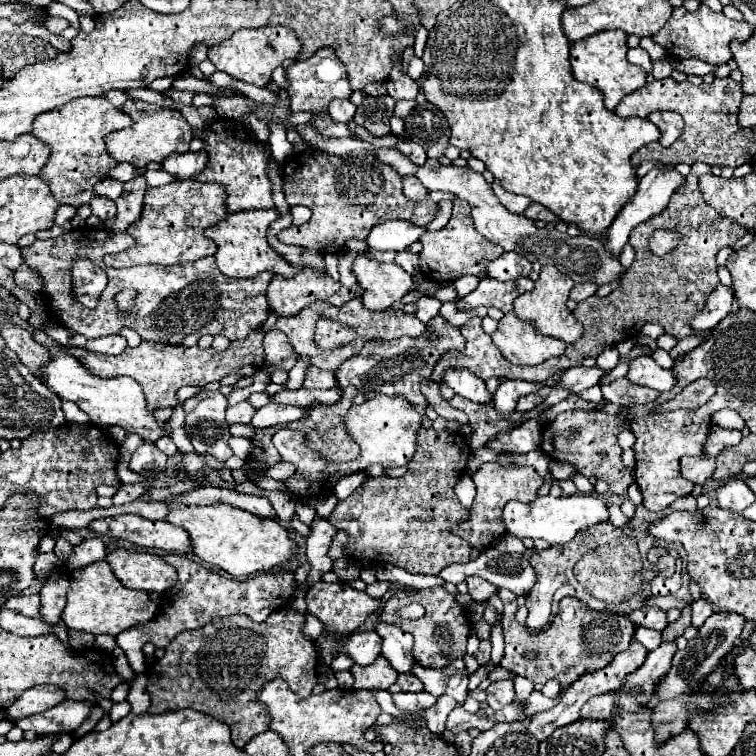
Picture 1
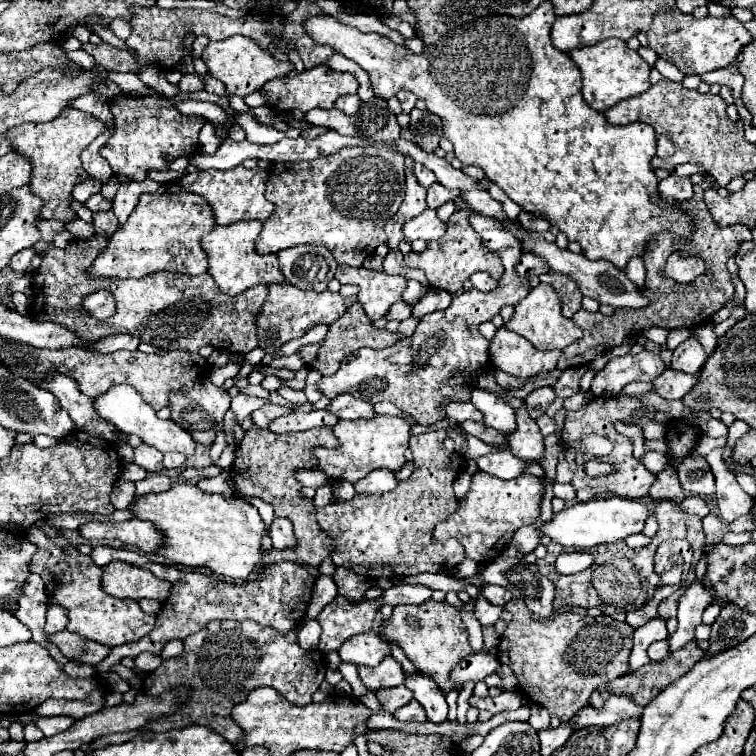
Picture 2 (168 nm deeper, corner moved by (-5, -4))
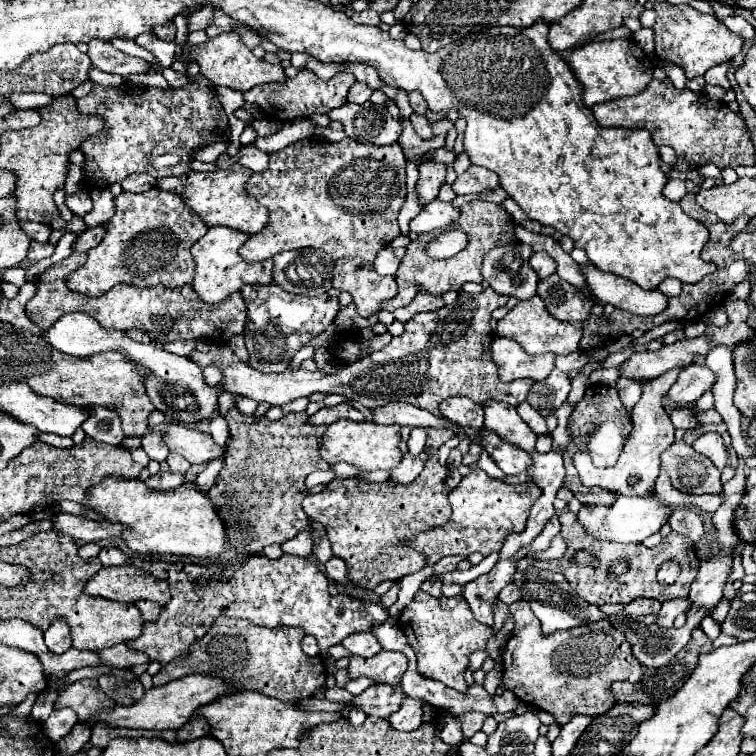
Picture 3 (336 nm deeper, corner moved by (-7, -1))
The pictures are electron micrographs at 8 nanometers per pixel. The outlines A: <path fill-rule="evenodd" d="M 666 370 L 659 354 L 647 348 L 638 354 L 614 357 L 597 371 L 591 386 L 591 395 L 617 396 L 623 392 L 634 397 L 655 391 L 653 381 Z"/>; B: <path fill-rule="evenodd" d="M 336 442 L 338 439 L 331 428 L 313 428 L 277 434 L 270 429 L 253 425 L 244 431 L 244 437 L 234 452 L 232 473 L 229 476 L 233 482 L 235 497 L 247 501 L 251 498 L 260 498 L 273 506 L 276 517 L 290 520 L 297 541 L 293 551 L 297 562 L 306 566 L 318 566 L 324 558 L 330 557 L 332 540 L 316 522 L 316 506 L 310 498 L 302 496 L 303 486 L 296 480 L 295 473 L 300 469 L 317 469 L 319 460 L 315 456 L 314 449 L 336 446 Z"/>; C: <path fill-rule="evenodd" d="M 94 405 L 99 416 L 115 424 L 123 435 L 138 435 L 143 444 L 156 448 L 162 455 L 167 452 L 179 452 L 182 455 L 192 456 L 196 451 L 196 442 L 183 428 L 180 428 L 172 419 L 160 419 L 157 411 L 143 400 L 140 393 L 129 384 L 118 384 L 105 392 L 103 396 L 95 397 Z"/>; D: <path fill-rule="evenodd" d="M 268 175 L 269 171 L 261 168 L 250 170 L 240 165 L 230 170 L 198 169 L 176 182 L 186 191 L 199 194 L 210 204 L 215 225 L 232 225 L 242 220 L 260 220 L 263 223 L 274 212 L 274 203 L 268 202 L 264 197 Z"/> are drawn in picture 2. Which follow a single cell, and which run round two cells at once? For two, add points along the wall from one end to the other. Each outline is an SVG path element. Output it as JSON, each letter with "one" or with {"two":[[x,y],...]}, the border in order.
{"A":{"two":[[652,383],[649,381],[632,381],[622,391]]},"B":"one","C":"one","D":"one"}

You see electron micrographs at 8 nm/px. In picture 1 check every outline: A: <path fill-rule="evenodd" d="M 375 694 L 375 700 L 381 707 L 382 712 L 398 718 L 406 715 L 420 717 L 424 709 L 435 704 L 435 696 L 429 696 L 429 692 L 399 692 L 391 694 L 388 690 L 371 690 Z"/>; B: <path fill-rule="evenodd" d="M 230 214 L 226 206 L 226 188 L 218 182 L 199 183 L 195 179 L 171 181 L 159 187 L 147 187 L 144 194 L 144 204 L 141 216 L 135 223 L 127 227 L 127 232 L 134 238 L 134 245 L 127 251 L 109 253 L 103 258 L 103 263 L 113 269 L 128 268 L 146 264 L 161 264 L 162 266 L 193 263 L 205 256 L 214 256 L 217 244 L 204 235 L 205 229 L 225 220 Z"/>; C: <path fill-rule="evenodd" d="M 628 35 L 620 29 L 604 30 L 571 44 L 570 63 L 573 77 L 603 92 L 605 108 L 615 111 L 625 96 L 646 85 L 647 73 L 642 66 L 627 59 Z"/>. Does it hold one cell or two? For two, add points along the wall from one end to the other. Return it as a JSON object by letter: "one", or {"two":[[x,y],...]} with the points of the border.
{"A":{"two":[[392,694],[392,701],[399,708],[407,712],[423,709]]},"B":"one","C":"one"}

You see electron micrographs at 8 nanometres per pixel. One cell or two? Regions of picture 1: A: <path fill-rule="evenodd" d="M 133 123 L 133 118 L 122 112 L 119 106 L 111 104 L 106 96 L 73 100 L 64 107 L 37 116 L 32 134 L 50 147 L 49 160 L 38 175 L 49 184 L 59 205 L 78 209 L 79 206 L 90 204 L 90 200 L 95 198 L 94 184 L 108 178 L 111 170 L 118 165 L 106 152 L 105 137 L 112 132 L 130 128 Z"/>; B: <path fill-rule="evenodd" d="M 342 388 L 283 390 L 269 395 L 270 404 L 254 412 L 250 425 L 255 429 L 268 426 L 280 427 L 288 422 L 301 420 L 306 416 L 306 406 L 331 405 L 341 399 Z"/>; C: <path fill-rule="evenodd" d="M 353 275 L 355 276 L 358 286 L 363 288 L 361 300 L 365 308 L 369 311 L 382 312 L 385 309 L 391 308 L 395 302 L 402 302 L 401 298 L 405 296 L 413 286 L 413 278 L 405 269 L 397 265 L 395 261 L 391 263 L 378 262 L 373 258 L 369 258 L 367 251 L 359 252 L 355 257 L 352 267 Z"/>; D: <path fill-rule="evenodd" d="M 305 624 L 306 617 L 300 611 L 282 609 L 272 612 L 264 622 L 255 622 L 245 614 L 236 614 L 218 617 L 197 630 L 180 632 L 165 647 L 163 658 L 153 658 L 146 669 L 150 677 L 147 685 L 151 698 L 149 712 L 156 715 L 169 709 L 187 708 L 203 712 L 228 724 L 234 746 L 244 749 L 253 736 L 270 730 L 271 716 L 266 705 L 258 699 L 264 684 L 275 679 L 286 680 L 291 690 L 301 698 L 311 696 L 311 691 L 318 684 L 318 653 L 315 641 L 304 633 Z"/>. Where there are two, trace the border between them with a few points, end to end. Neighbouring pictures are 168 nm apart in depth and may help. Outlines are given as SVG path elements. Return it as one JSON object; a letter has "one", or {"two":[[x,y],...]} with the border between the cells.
{"A":"one","B":{"two":[[270,403],[295,405],[305,409]]},"C":"one","D":"one"}

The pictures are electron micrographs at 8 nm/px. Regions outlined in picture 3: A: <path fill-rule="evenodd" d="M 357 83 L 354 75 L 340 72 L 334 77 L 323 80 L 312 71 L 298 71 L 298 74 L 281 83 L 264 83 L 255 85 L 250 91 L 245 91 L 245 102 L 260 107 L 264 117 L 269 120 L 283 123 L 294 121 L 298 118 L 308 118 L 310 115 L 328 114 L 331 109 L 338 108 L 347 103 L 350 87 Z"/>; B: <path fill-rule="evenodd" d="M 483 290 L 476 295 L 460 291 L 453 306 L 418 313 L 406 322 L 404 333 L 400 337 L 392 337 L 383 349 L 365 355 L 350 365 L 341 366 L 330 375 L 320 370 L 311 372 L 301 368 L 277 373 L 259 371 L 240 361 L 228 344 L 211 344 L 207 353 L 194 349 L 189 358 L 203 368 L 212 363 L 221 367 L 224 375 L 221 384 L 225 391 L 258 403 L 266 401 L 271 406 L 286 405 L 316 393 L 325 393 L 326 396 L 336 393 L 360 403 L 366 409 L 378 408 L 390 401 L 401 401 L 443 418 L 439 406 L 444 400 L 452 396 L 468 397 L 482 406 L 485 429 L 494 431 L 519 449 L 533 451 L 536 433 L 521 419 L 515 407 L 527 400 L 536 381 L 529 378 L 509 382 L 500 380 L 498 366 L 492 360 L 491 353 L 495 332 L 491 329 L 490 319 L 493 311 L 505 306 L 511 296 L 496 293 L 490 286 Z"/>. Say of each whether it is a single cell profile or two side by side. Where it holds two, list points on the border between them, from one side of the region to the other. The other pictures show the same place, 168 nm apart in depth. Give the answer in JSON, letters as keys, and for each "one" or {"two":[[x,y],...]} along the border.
{"A":"one","B":{"two":[[481,405],[486,400],[497,399],[515,406]]}}

